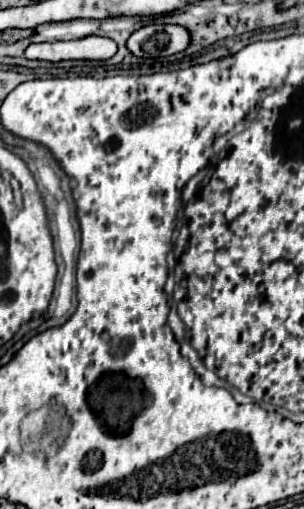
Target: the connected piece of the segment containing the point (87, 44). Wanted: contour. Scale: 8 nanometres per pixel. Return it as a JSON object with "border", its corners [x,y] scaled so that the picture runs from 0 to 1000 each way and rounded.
{"border":[[[289,71],[224,83],[145,83],[99,86],[79,102],[92,118],[355,118],[382,106],[382,83],[329,71]]]}

